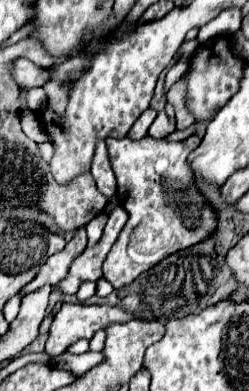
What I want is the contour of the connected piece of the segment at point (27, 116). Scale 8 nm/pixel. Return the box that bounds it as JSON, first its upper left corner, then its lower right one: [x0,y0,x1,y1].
[19,110,49,142]

